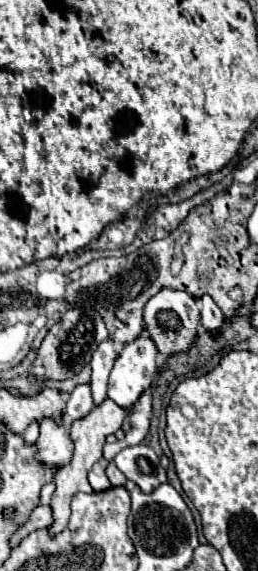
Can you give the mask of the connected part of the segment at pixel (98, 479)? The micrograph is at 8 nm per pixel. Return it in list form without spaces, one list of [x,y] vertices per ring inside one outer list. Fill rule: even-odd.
[[[90,472],[88,474],[88,480],[90,480],[90,486],[96,490],[96,492],[102,492],[102,490],[108,490],[110,488],[110,482],[106,478],[104,472]]]

